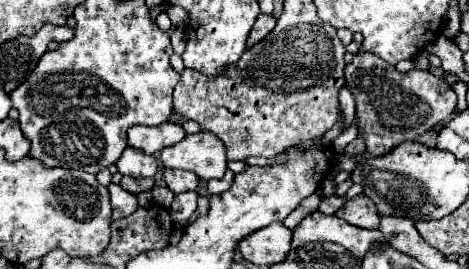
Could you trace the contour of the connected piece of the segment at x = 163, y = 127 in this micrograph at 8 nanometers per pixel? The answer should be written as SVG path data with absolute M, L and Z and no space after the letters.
M163 122L159 126L133 126L127 136L131 148L145 154L155 154L171 144L177 144L185 132L177 122Z

